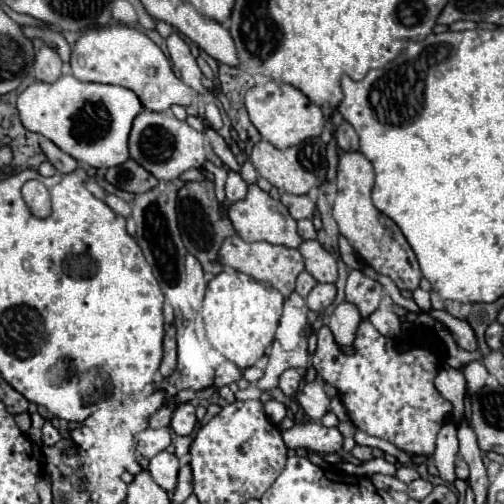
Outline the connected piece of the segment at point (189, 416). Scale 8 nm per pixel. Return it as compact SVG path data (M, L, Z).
M190 402L180 404L172 416L172 424L170 428L178 434L178 436L186 436L194 430L196 426L196 414L194 414L194 406Z

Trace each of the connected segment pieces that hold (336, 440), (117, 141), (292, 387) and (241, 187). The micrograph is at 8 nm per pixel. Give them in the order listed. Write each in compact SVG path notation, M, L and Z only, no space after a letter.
M320 422L296 424L290 430L282 432L288 448L304 448L318 454L332 454L342 450L342 434L338 428L326 428Z
M72 74L46 84L34 82L18 96L18 112L30 132L38 132L52 140L60 150L74 160L92 168L112 168L126 162L128 134L132 120L142 110L138 96L132 90L110 84L80 82Z
M290 368L290 370L286 370L282 376L280 376L280 390L286 394L286 396L294 396L296 394L296 390L300 388L300 374L294 370L294 368Z
M230 172L228 174L228 180L226 180L226 200L232 204L232 202L238 202L246 196L248 192L248 184L240 178L240 174L236 172Z

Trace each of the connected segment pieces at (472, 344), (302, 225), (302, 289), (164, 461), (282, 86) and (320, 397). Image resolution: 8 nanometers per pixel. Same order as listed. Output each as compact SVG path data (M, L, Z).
M432 310L430 316L436 318L436 320L440 320L440 322L452 332L452 336L456 338L456 342L458 342L460 348L464 348L464 350L476 350L476 348L478 348L476 334L474 334L472 326L470 326L466 320L454 318L454 316L448 314L446 310Z
M298 220L298 234L304 240L314 240L316 238L316 230L314 230L312 220Z
M302 272L302 274L298 276L298 280L296 280L296 292L298 292L302 298L306 298L314 286L316 286L316 280L314 280L308 272Z
M160 452L150 460L148 472L152 474L152 478L156 480L156 484L160 488L164 488L166 492L172 492L176 488L176 478L178 478L178 458L170 452Z
M276 80L250 88L246 92L246 110L260 136L274 144L276 148L290 148L304 142L306 138L320 136L326 122L322 110L314 102L310 102L298 88Z
M306 382L304 388L296 394L296 398L312 420L320 420L328 412L328 396L318 382Z

